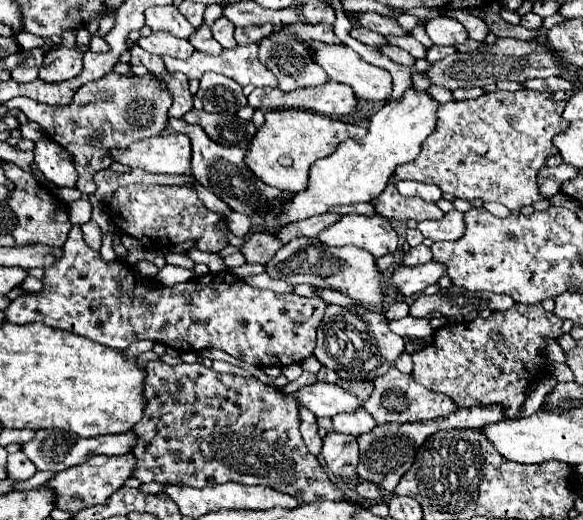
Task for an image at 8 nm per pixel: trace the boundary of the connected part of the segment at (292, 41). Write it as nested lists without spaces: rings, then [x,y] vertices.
[[[307,21],[279,27],[269,37],[259,41],[259,61],[277,77],[281,91],[295,91],[299,87],[317,87],[329,81],[329,77],[325,75],[325,69],[321,69],[321,65],[313,59],[313,51],[309,49],[311,41],[321,41],[325,45],[345,45],[333,33],[333,25],[327,25],[327,23],[309,25]]]

